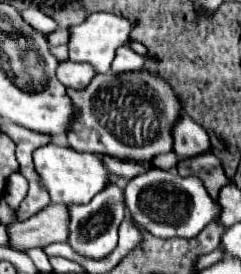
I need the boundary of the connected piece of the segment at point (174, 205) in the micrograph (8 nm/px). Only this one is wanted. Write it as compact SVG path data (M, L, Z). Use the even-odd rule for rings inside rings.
M150 168L132 178L124 190L124 202L128 218L158 238L194 238L202 228L218 220L222 214L220 204L210 198L196 176L182 178L174 170L160 168Z

